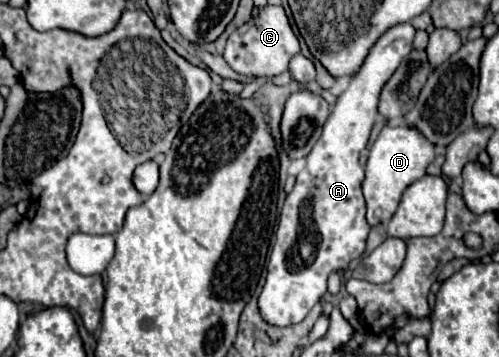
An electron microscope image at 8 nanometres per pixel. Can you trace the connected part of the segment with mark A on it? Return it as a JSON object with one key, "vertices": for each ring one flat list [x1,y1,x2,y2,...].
{"vertices":[[400,23,376,41,360,73,350,79,348,89,338,97,320,139,306,157,306,169,298,173,292,193,284,199,276,243,268,261,266,285,258,297,260,315,268,325,290,327,300,323,324,299,328,277,348,269,350,261,362,255,370,225,364,217,366,209,360,193,364,167,358,159,374,125,380,89,412,51,414,33,416,29,410,23]]}

